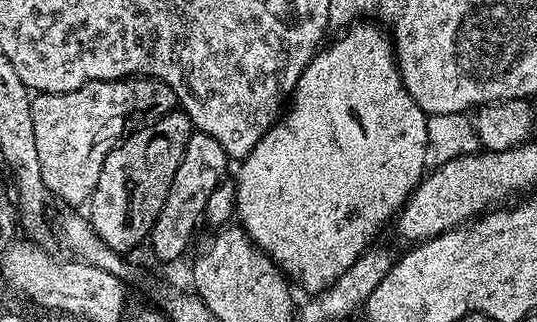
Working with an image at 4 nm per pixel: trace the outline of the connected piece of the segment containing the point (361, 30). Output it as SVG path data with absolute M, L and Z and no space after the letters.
M354 24L339 34L342 35L330 47L327 45L319 49L318 53L311 58L304 72L299 76L298 82L292 87L294 99L291 102L289 99L288 109L271 126L270 131L260 139L256 148L252 148L249 156L241 159L239 166L242 167L238 170L238 178L236 177L237 221L246 231L246 235L254 241L255 246L286 275L287 279L295 283L298 281L307 290L305 293L310 296L318 294L321 290L327 290L337 278L344 276L344 272L348 272L348 268L352 268L352 264L356 264L358 257L365 250L369 250L377 239L374 237L377 236L378 229L389 218L391 221L397 215L428 170L426 164L428 132L425 130L428 115L420 108L420 104L416 104L416 100L412 100L412 96L408 96L404 88L402 73L398 71L393 41L376 24Z

